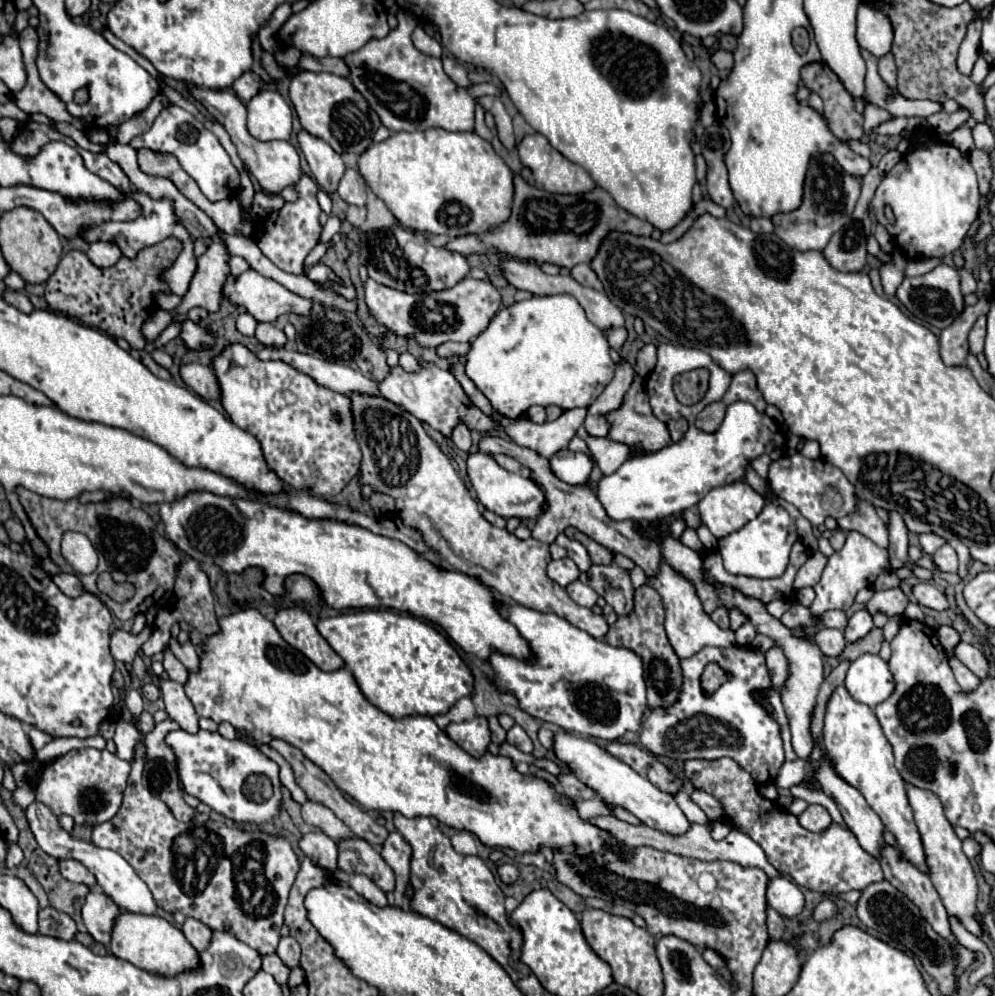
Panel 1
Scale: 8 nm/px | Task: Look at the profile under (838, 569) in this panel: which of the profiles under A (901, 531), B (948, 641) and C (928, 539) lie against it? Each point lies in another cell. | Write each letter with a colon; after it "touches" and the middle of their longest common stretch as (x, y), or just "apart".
A: touches (888, 558)
B: apart
C: apart

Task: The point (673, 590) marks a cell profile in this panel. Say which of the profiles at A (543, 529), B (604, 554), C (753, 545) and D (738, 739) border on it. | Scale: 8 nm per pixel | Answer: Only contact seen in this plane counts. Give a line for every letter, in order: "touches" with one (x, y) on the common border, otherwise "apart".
A: touches (657, 572)
B: apart
C: apart
D: touches (710, 646)

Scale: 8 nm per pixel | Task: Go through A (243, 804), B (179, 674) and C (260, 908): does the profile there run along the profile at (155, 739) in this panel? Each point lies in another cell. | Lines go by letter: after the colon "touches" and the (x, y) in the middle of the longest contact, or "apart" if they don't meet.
A: touches (168, 745)
B: apart
C: touches (143, 752)

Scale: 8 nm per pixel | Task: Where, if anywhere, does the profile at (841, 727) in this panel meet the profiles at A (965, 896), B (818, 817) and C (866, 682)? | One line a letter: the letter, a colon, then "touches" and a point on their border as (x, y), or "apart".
A: touches (917, 828)
B: apart
C: touches (855, 699)

